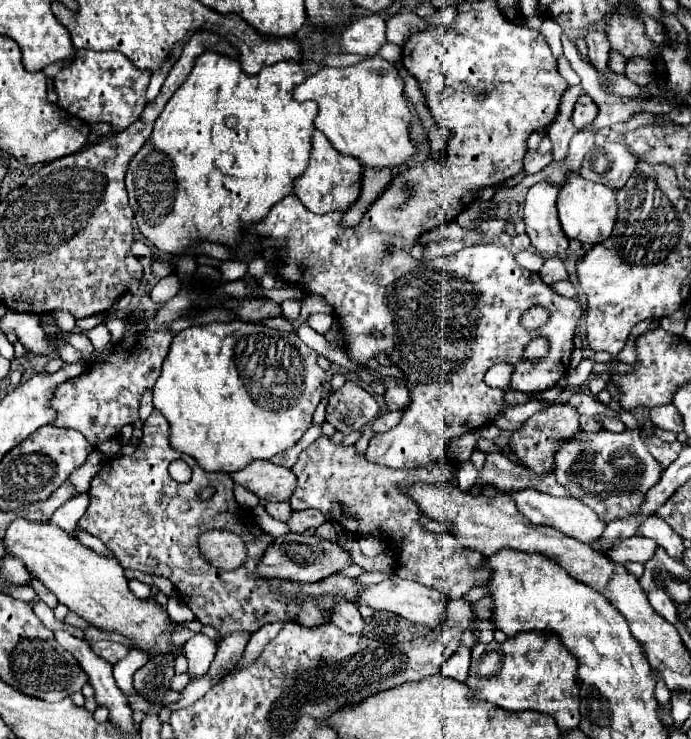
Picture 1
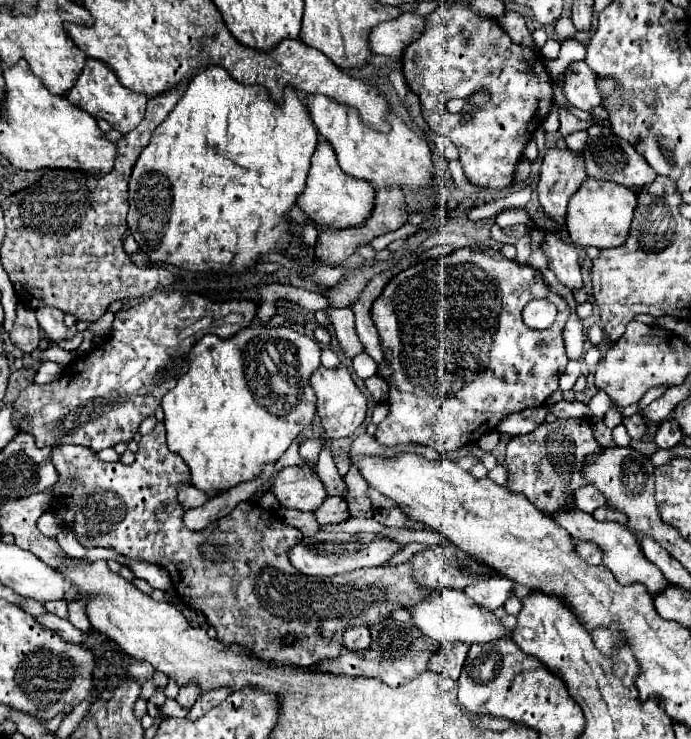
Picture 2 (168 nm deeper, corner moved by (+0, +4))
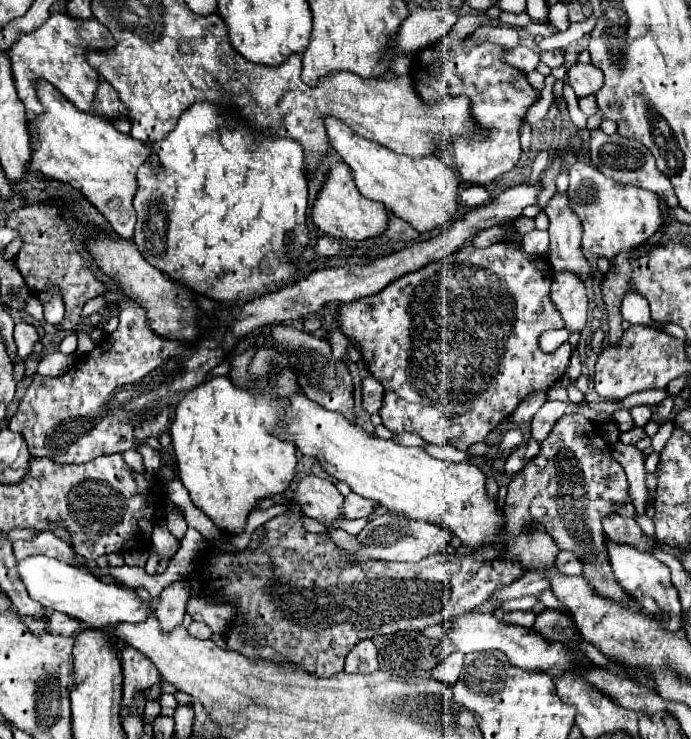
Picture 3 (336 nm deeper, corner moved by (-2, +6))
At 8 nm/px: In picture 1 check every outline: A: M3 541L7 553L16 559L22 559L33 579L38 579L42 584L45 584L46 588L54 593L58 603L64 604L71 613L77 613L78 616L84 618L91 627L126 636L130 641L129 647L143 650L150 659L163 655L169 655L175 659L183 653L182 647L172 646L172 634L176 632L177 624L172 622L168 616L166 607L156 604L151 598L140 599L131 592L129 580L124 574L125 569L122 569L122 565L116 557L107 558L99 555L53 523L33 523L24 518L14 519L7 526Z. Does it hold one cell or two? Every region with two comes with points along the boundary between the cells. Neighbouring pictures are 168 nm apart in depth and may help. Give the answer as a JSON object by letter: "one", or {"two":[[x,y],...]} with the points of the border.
{"A":"one"}

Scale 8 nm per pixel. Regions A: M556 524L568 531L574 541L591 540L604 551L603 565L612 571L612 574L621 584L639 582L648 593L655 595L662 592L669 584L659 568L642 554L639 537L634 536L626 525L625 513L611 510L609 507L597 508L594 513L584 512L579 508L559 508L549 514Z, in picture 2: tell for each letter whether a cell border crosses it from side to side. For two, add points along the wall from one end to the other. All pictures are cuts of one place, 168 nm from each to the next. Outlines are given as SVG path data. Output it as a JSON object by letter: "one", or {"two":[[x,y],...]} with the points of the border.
{"A":{"two":[[593,513],[599,520],[615,520],[625,525]]}}

